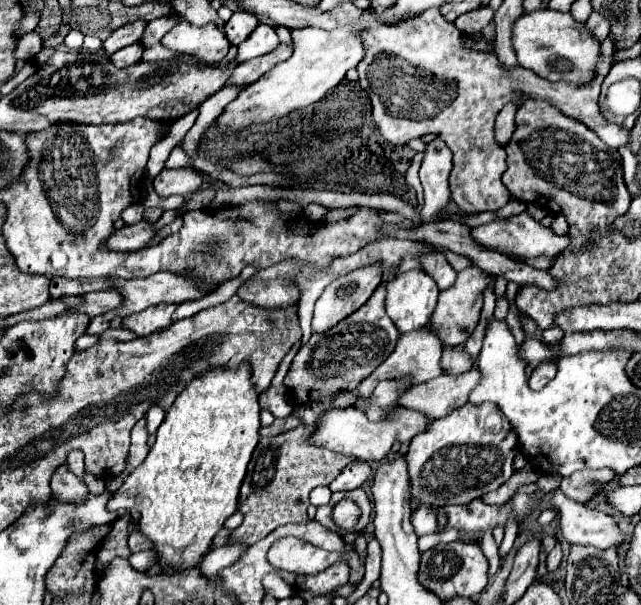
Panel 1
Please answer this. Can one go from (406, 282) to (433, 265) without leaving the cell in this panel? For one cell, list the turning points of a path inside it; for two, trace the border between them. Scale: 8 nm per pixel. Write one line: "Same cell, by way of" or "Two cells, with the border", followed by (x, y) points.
Two cells, with the border (422, 270), (425, 271), (427, 275), (430, 275), (435, 280), (435, 283), (437, 284), (437, 287), (440, 289), (440, 291)

